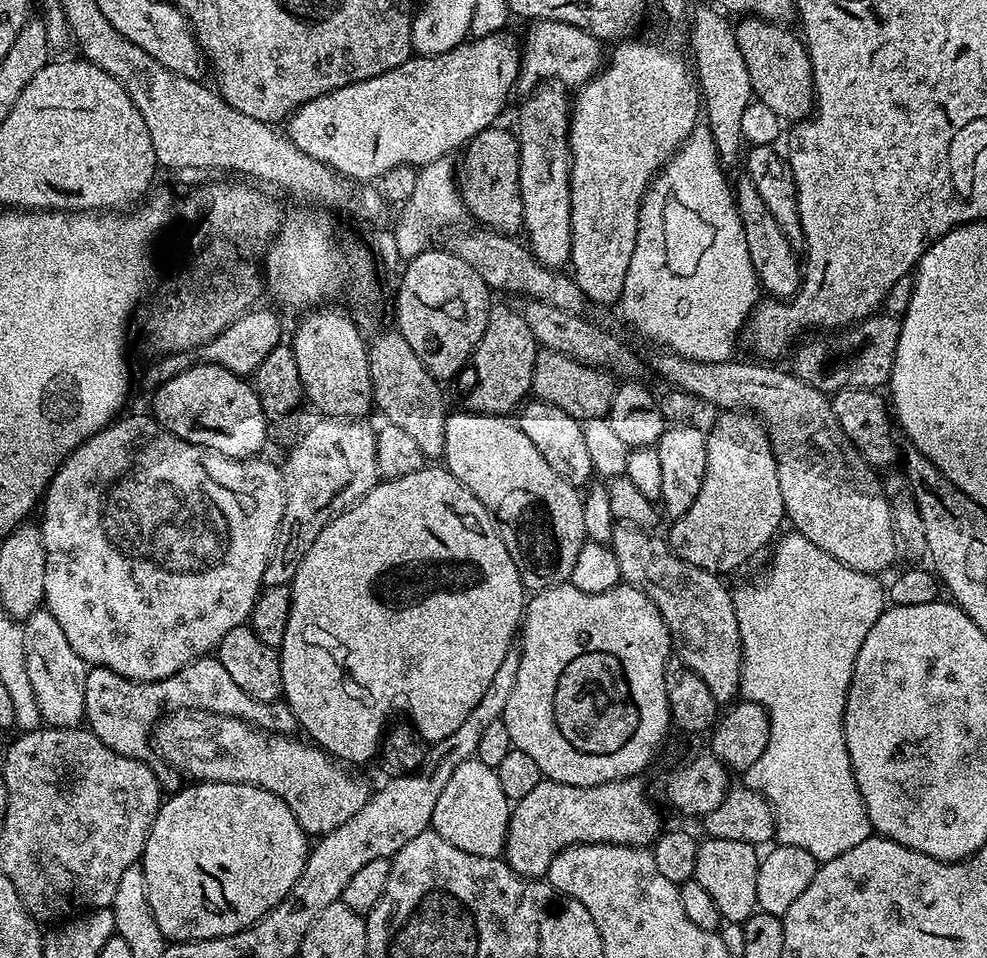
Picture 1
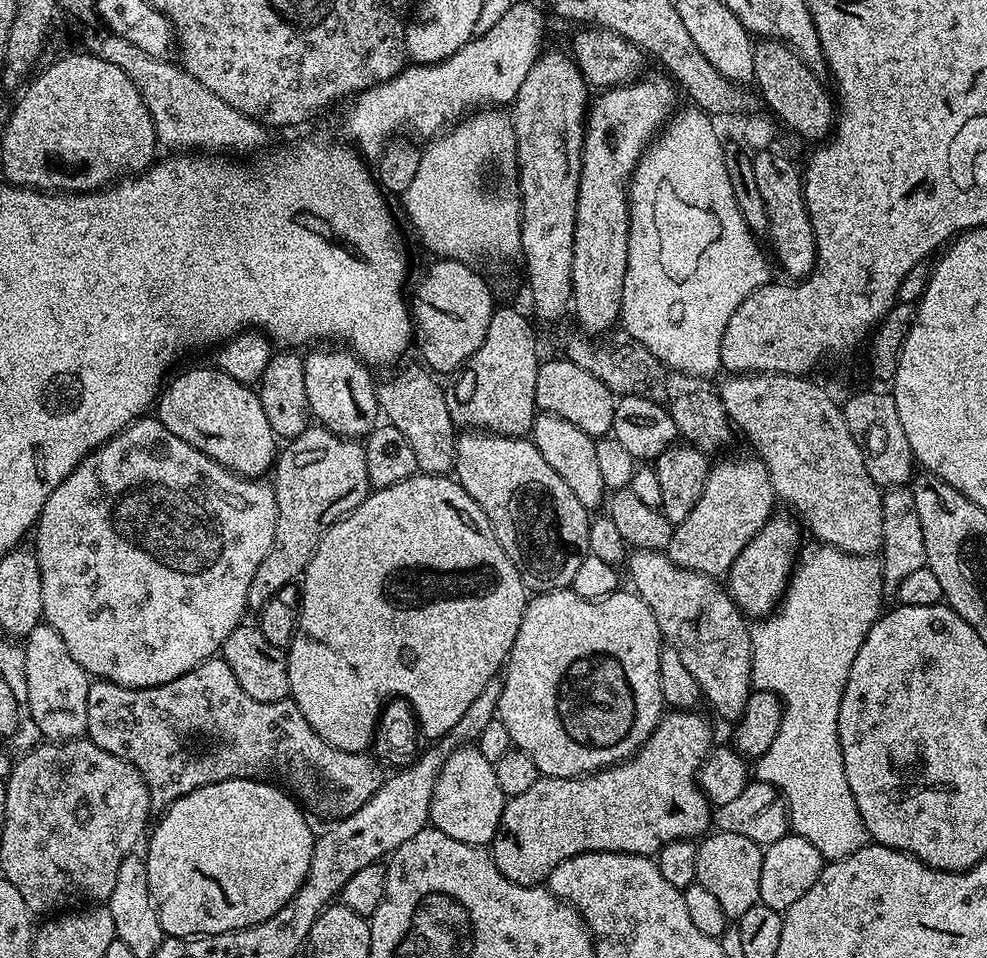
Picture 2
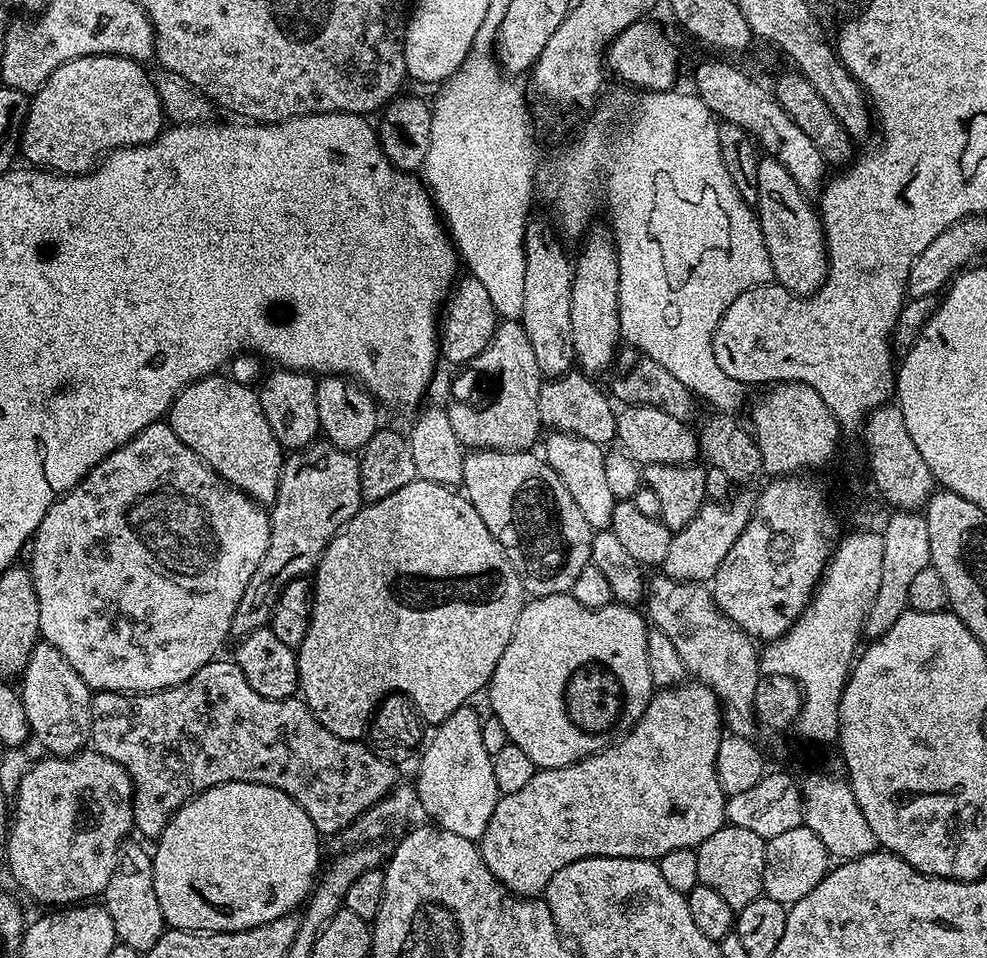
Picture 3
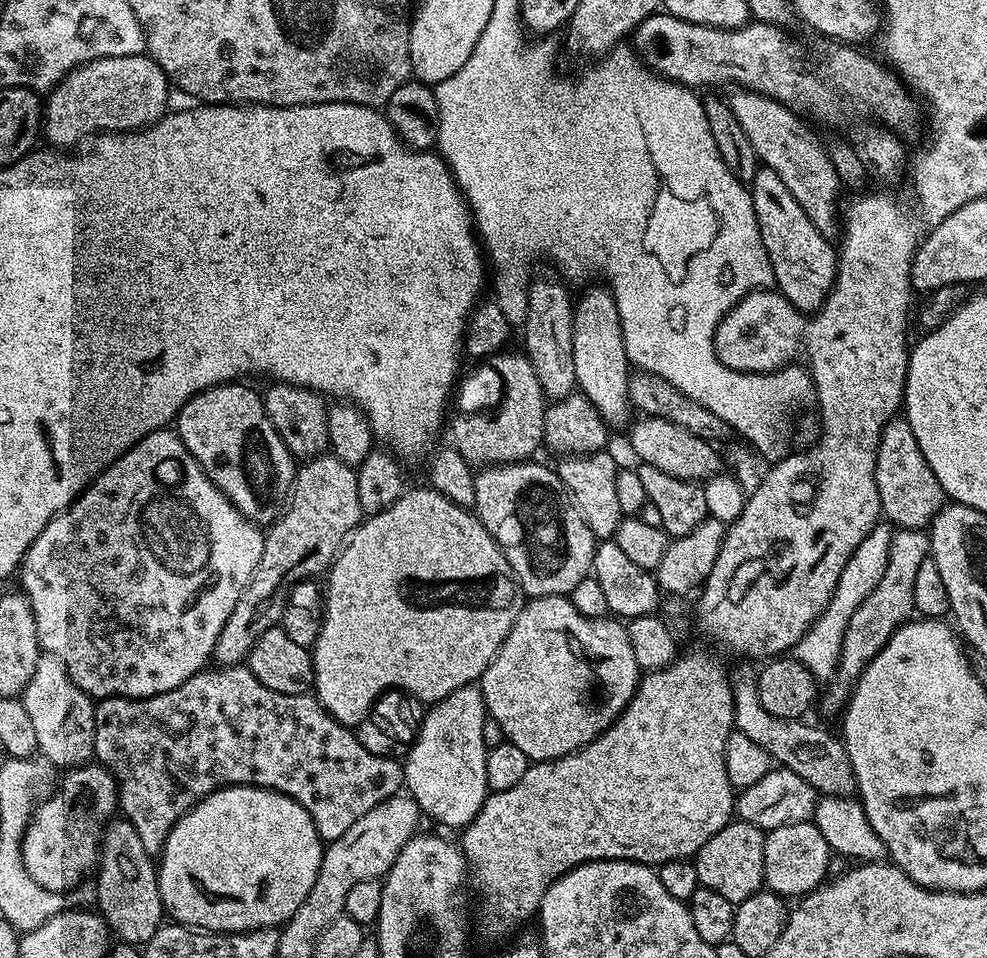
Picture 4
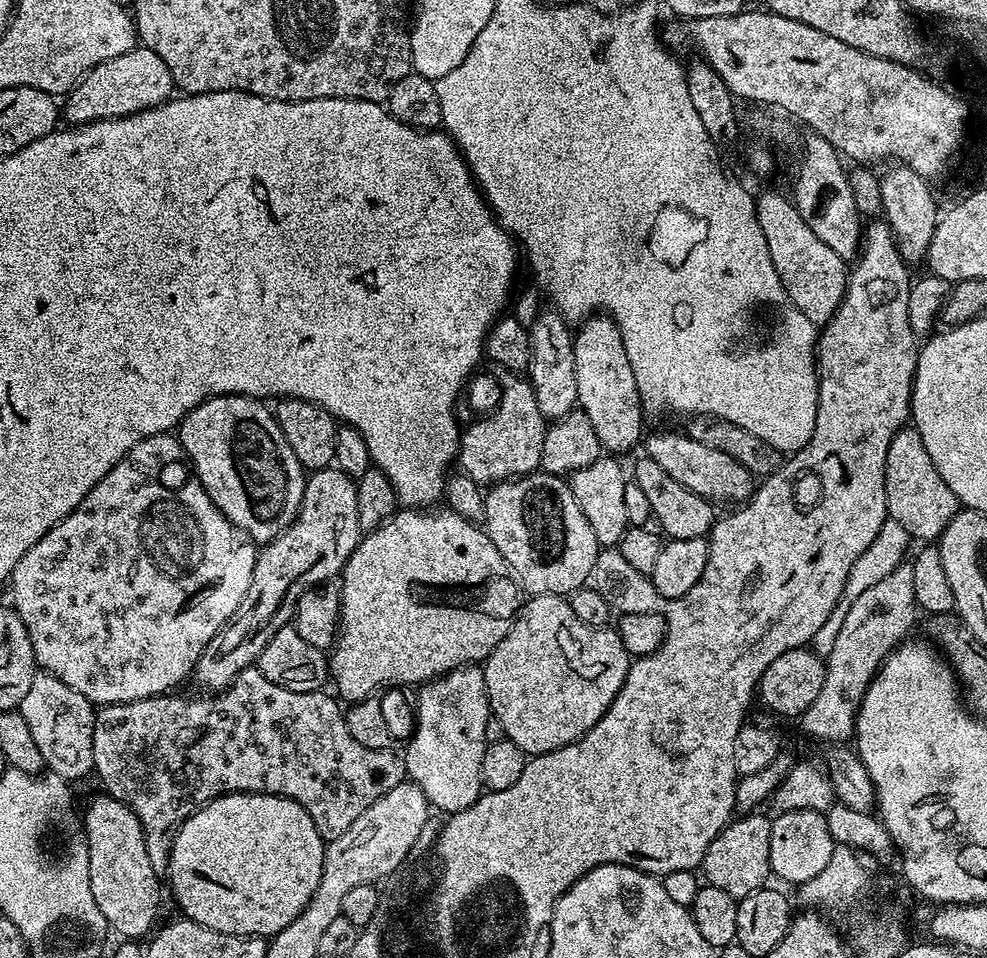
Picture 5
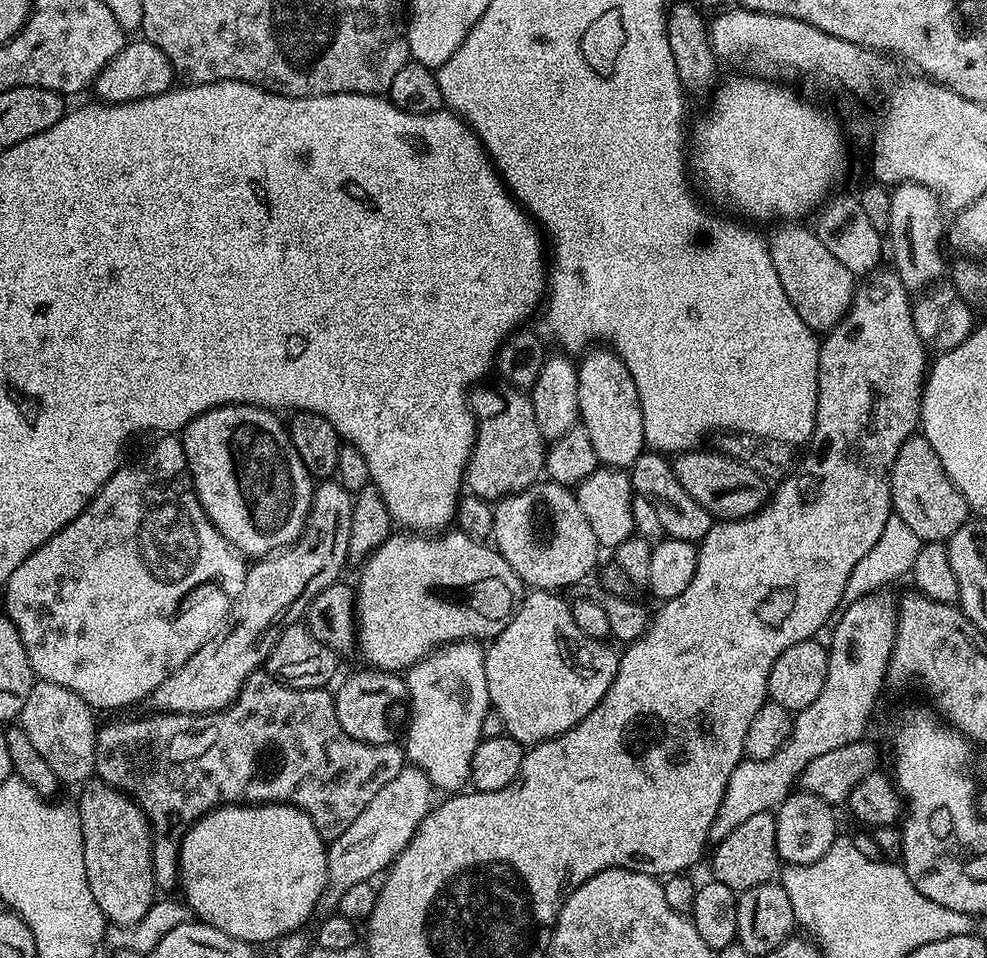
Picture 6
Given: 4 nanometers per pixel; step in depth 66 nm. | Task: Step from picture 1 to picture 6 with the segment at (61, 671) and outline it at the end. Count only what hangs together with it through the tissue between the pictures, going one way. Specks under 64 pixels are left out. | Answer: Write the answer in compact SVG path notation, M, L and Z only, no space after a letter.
M37 679L30 690L30 698L26 698L26 706L22 706L18 717L18 726L26 730L30 743L42 754L46 766L54 770L54 774L65 785L80 786L95 773L96 770L96 729L93 709L88 707L74 690L66 690L66 686L58 686L54 682Z

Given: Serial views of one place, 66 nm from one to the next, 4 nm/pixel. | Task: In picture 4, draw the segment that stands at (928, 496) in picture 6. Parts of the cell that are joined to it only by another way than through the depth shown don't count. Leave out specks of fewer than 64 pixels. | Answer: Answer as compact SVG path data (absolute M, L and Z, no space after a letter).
M904 418L889 420L882 430L876 451L876 481L883 519L896 528L927 529L946 503L942 486L938 478L934 478L930 462L922 458L922 450L918 450L918 438L914 438L914 430L910 430Z

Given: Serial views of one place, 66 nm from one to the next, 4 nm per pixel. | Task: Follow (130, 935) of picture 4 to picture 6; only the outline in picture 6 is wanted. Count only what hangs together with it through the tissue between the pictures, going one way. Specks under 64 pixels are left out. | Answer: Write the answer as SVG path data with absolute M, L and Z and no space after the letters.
M92 778L79 789L78 811L90 894L109 925L136 924L158 899L152 869L152 838L144 811L125 794L102 779Z

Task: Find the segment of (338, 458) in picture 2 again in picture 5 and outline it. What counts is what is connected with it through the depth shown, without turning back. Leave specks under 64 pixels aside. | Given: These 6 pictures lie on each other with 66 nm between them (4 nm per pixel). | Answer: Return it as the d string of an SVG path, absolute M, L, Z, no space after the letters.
M335 466L313 472L305 479L302 502L294 522L285 532L269 540L257 551L254 574L250 578L250 590L246 590L246 598L242 598L236 613L220 627L214 638L210 638L206 650L198 658L194 680L202 687L212 688L211 690L229 688L234 678L242 674L242 670L253 667L259 661L266 642L270 642L270 638L278 634L278 630L291 625L296 603L300 601L302 593L335 581L343 573L344 563L362 539L358 524L356 483L353 477Z

